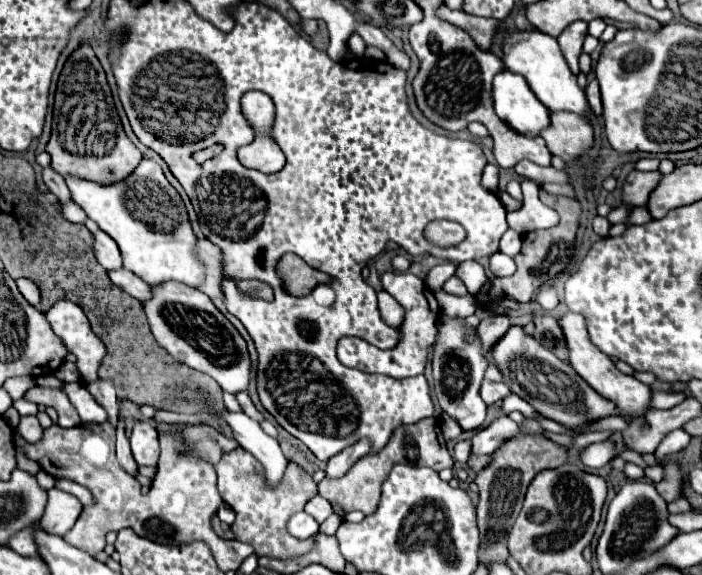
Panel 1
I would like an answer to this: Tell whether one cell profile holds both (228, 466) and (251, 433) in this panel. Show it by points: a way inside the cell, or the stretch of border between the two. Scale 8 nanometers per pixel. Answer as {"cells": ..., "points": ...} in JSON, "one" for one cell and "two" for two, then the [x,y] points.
{"cells":"two","points":[[239,447],[251,452],[259,460],[259,463],[262,463],[267,483],[272,486],[282,481],[289,461]]}

